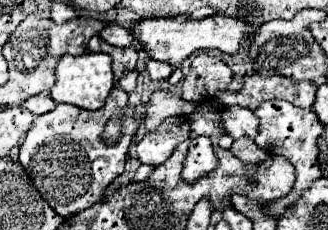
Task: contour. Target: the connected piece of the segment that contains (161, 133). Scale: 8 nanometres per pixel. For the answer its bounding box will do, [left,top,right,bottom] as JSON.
[138,116,190,168]

